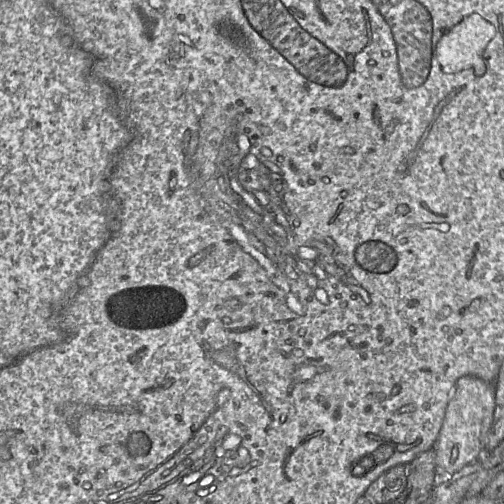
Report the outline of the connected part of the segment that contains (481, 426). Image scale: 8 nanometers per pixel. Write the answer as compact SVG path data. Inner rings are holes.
M474 376L457 380L455 390L448 402L445 417L433 446L438 481L460 471L484 455L488 432L495 410L494 385Z

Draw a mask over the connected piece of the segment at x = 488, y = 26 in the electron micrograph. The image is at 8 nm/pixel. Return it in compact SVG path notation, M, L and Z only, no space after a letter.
M481 16L466 17L439 39L436 53L440 67L445 73L458 73L473 67L495 33L495 27Z

